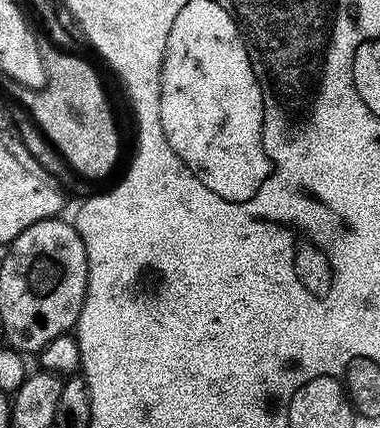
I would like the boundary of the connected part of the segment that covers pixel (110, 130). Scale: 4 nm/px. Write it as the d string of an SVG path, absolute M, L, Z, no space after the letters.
M56 52L46 62L44 85L39 90L21 89L19 105L31 114L40 130L73 171L84 178L104 178L120 158L120 130L108 103L108 94L96 70L72 52Z

